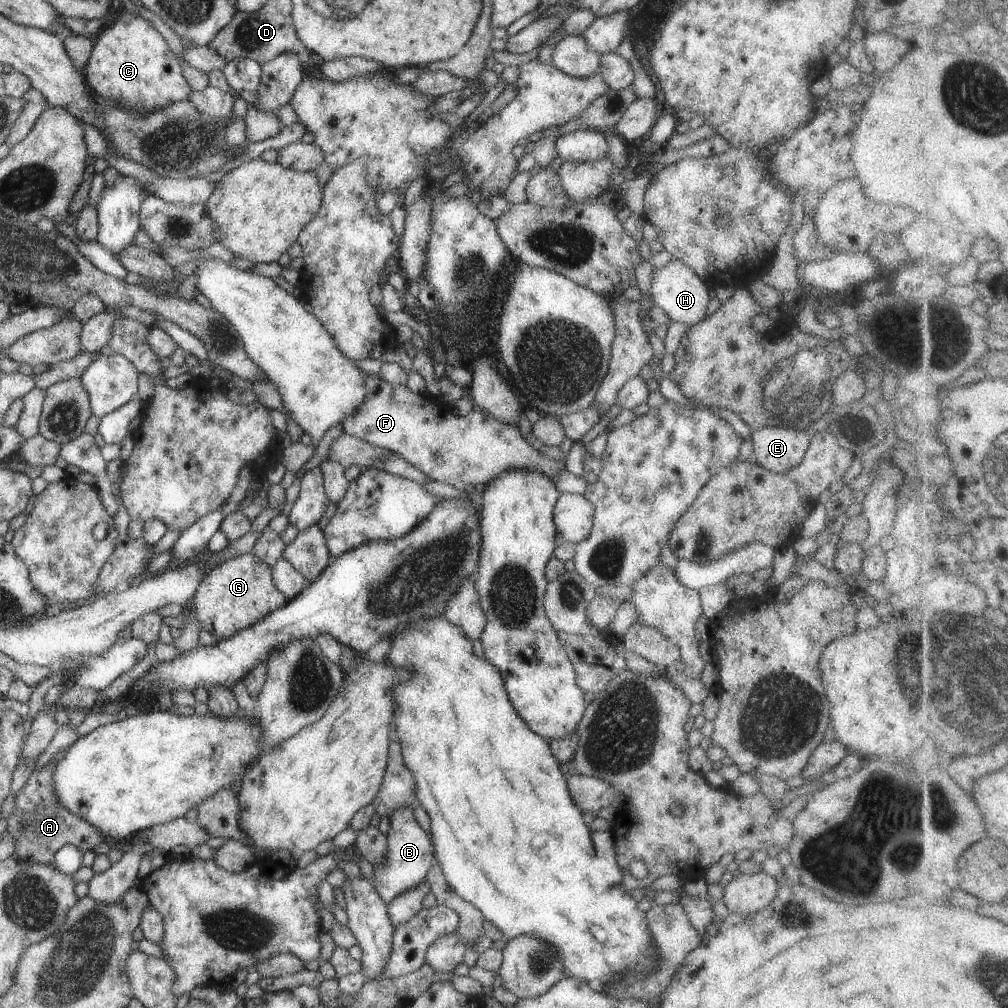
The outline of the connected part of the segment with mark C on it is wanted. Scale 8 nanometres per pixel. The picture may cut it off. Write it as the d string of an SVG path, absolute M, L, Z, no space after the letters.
M126 9L96 35L84 74L87 84L98 96L142 116L186 100L193 91L184 78L183 64L154 24Z

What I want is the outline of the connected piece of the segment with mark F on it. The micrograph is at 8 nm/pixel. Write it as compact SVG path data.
M370 374L366 375L364 382L366 382L365 403L352 416L344 418L342 423L344 432L404 457L412 466L419 468L420 472L424 472L432 480L459 487L466 484L485 486L490 480L494 480L496 476L512 468L532 468L532 470L544 472L544 476L552 479L565 470L564 460L550 458L544 452L532 448L530 444L527 444L517 426L495 420L490 414L482 412L477 407L465 415L450 411L442 412L442 406L434 404L426 395L418 397L406 386L388 384L379 376Z

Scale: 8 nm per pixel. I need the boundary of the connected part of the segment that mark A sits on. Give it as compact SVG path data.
M52 758L41 770L33 770L27 782L16 792L14 801L17 808L24 813L18 817L23 832L15 837L6 831L3 834L5 840L13 840L15 850L13 856L18 860L26 860L32 864L54 864L55 854L66 844L72 844L81 851L92 850L98 852L100 843L106 842L108 836L104 836L96 826L88 824L80 816L73 815L60 800L56 798L52 790L52 774L56 768L56 758Z

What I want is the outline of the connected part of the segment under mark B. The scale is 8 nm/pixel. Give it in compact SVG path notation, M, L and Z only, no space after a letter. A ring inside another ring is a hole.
M412 806L394 810L390 821L390 829L387 834L388 850L382 857L382 862L376 864L373 868L374 874L372 874L371 881L376 892L380 894L380 898L386 904L394 900L396 896L400 896L402 892L422 884L427 872L437 863L432 835L420 827L414 816L414 808Z

